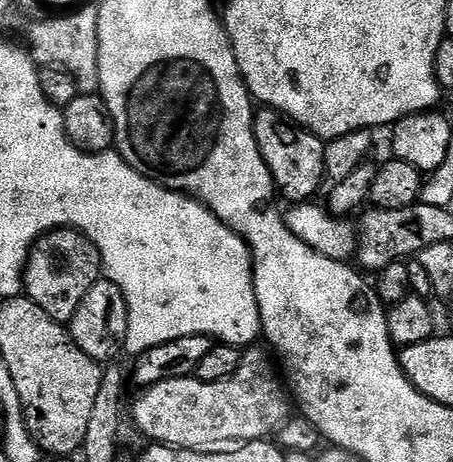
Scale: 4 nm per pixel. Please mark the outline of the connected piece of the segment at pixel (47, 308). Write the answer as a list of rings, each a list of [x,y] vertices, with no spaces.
[[[55,229],[52,233],[43,234],[31,248],[27,265],[23,268],[23,287],[26,296],[31,297],[33,303],[37,303],[41,311],[45,311],[45,315],[49,315],[54,321],[69,323],[77,307],[81,307],[81,299],[85,299],[89,287],[101,280],[102,271],[103,261],[99,258],[99,248],[84,233],[78,229]]]

